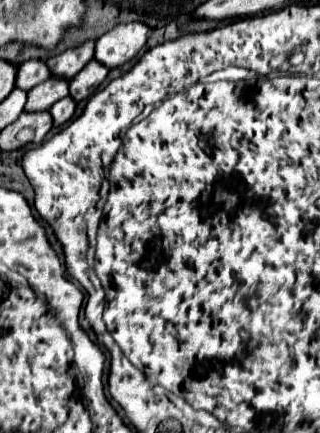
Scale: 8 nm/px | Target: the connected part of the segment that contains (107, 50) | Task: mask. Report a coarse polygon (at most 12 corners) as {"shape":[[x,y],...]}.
{"shape":[[121,23],[95,43],[107,69],[131,61],[147,43],[145,23]]}

